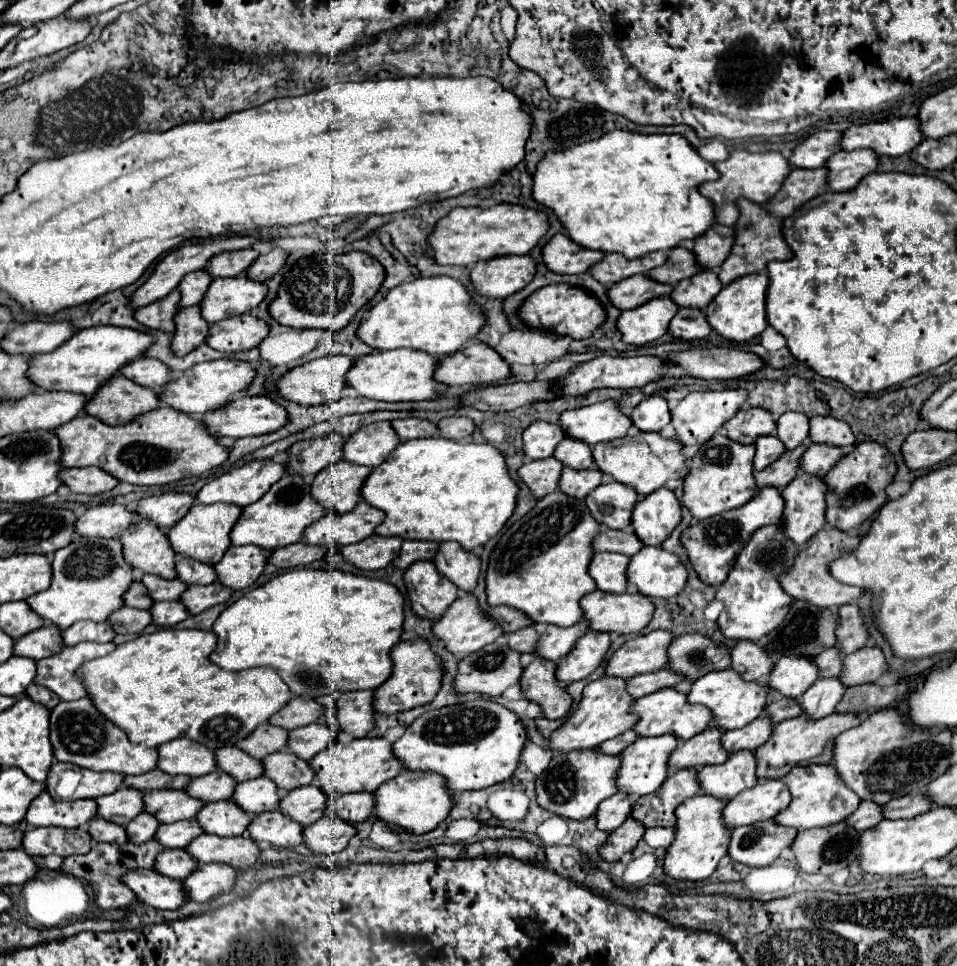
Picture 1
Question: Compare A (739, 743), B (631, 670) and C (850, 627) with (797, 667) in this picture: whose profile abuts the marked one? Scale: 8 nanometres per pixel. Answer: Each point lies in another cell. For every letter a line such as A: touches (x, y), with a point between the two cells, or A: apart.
A: apart
B: apart
C: apart

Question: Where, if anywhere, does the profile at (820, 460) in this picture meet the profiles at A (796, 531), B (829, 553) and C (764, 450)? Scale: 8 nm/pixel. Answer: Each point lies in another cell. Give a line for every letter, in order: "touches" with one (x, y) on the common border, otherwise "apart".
A: touches (813, 474)
B: apart
C: apart

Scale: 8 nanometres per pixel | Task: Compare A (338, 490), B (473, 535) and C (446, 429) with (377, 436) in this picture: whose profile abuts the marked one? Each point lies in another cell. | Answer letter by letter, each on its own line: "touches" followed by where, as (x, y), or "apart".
A: touches (356, 463)
B: touches (386, 457)
C: apart

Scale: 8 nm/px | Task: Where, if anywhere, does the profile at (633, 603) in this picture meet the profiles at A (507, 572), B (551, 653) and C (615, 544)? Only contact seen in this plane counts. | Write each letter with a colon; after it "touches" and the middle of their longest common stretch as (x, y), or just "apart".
A: touches (581, 605)
B: touches (588, 622)
C: apart

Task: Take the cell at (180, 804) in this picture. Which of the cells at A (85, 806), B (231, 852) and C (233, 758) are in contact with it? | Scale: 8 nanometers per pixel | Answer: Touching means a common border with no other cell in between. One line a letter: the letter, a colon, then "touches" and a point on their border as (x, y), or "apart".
A: apart
B: apart
C: apart

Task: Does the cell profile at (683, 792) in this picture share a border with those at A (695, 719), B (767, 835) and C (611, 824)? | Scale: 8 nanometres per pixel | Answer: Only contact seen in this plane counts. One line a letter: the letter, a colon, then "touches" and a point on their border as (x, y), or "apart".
A: apart
B: apart
C: touches (632, 807)

